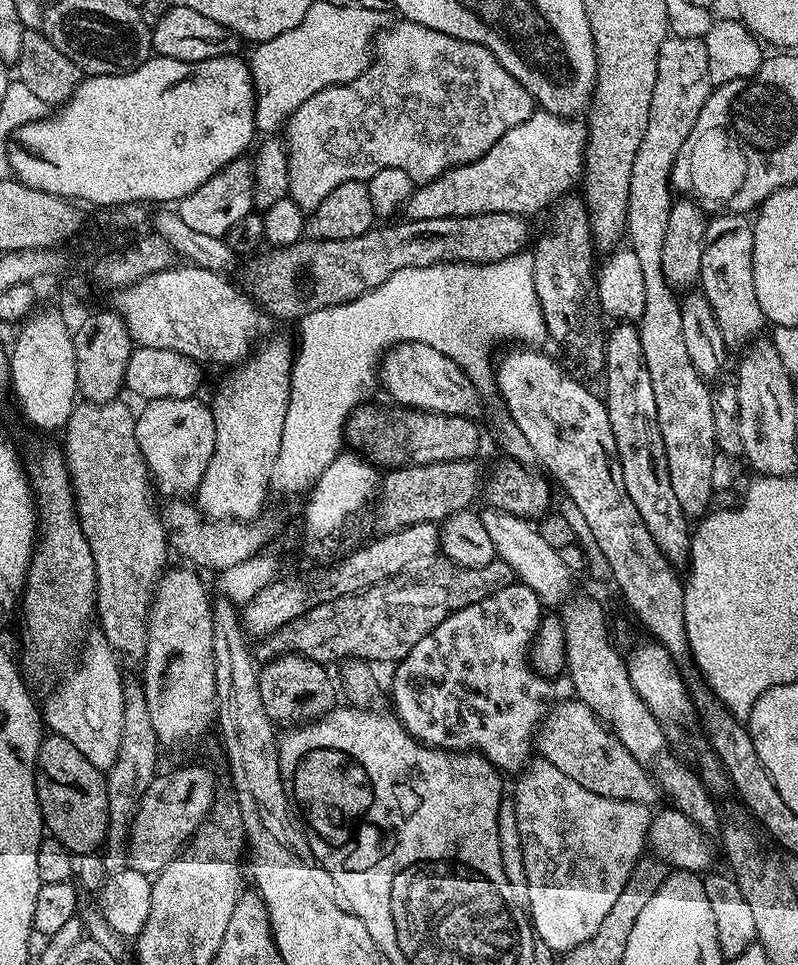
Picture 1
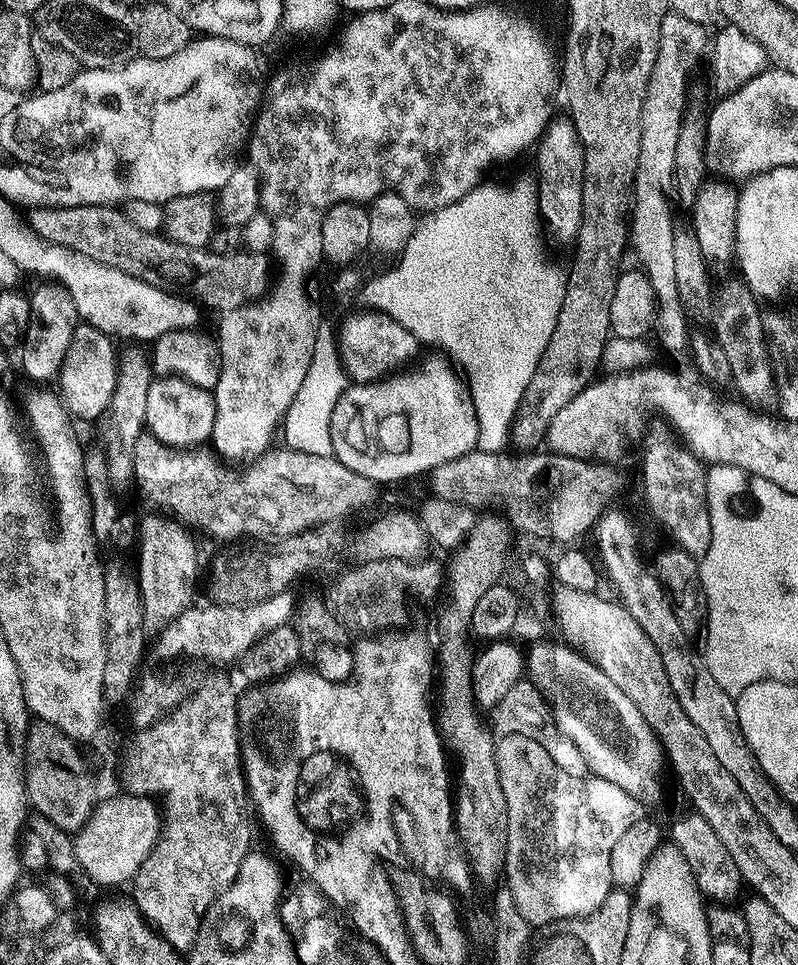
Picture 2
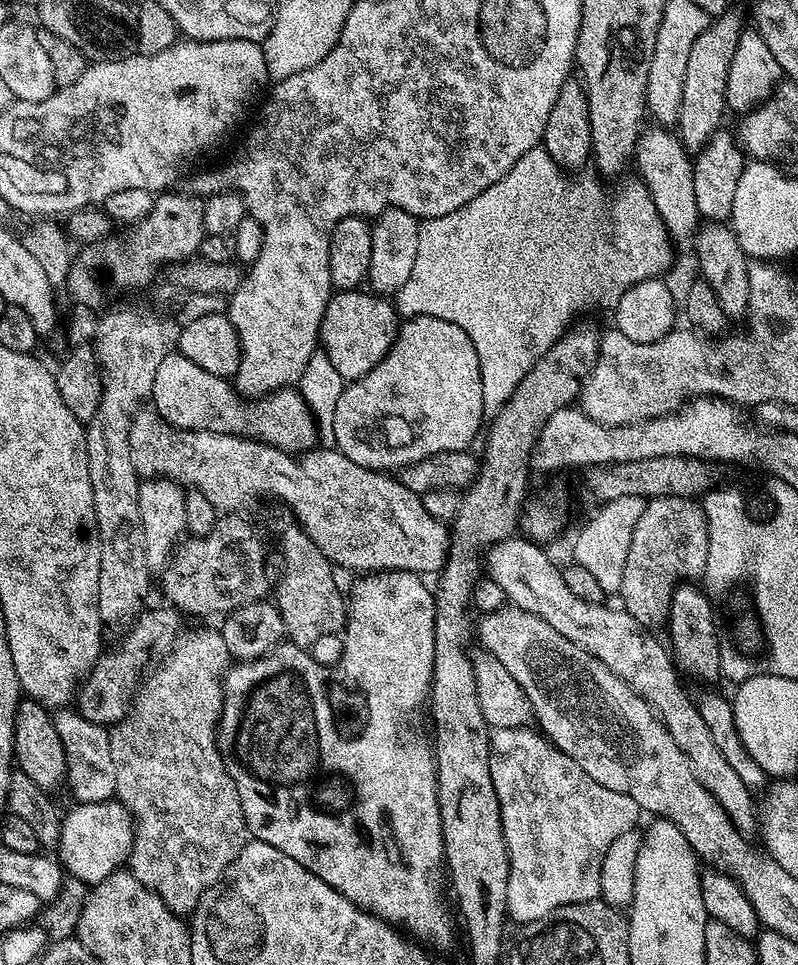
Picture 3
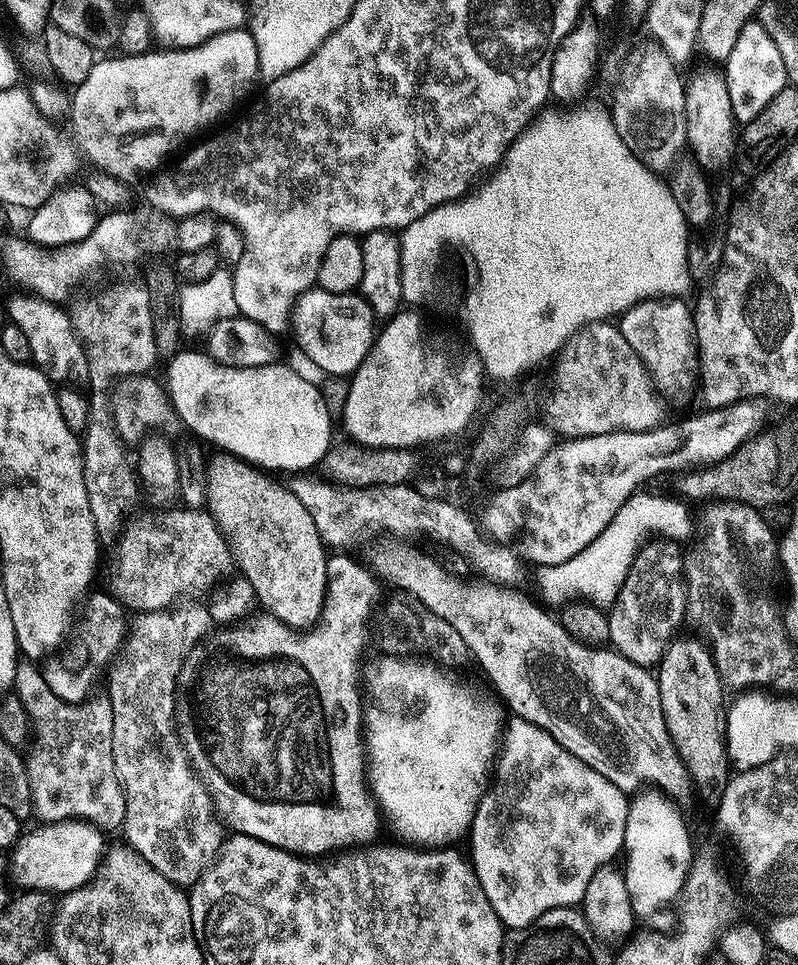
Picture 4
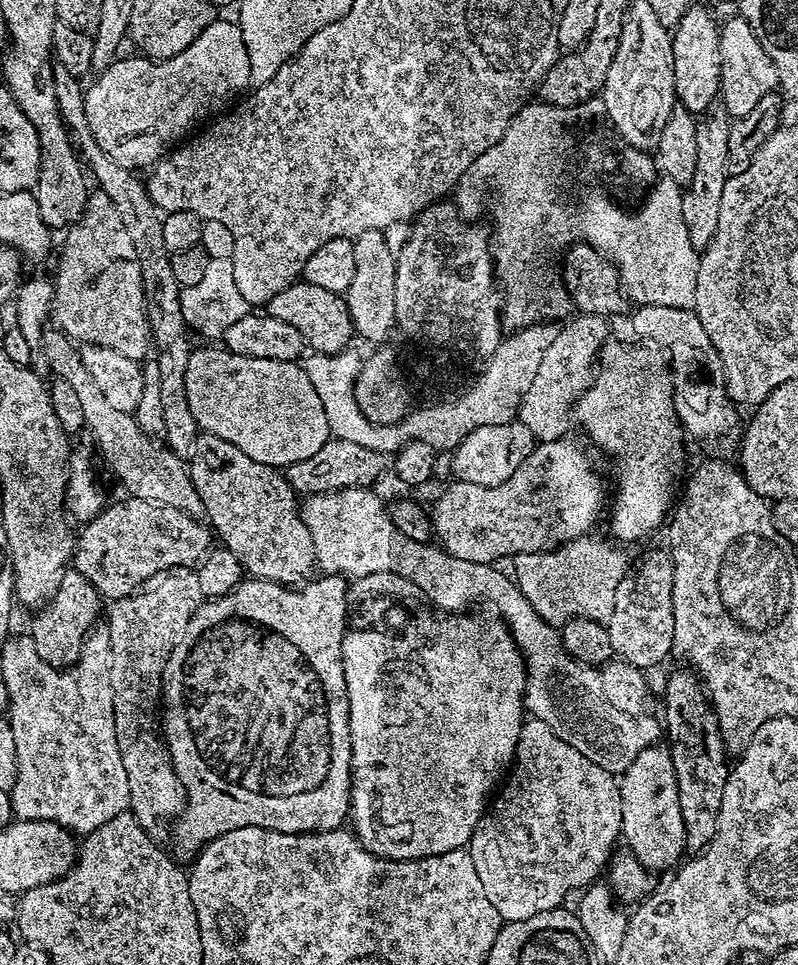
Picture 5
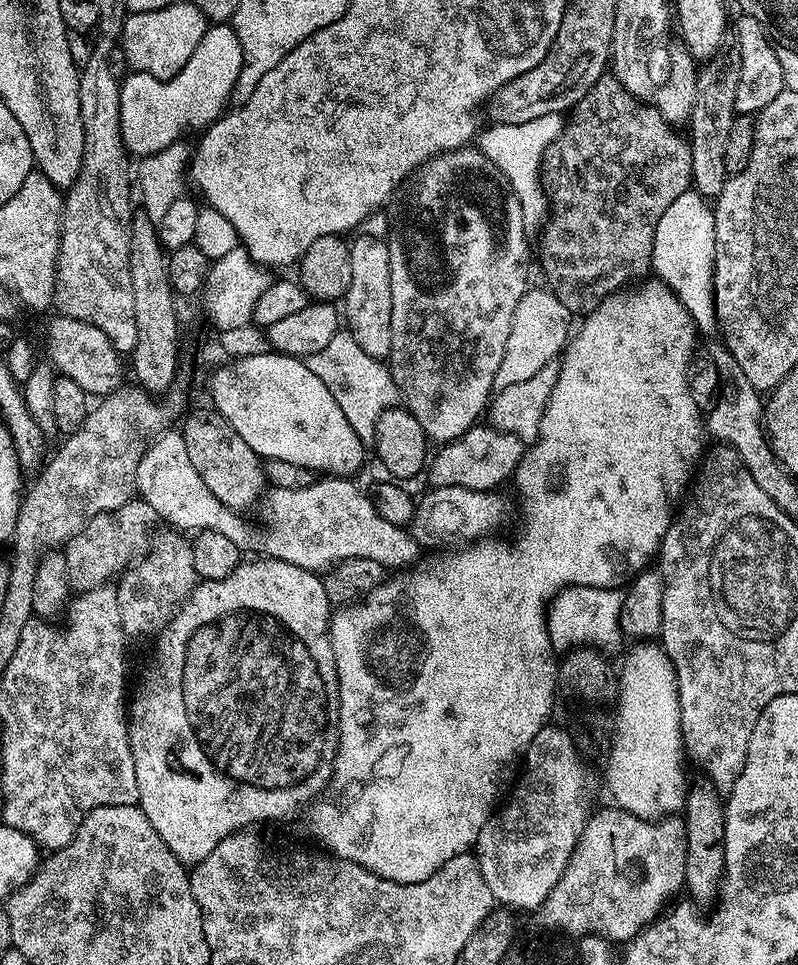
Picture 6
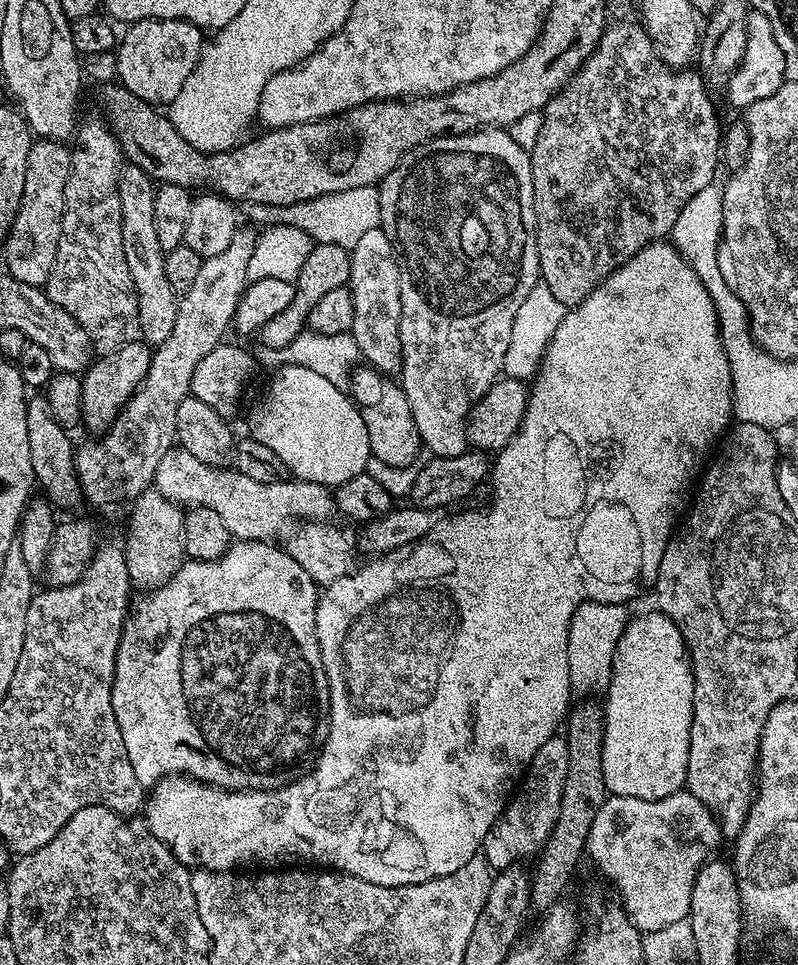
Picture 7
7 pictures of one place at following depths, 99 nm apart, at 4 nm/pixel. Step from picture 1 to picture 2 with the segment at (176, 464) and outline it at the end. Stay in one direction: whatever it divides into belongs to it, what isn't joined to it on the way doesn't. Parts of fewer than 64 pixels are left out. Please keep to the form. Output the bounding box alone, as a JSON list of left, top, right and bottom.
[146,377,216,450]

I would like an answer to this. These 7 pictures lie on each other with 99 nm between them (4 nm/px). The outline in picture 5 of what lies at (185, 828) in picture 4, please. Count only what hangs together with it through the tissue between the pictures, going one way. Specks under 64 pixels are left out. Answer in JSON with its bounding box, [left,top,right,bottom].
[106,567,205,829]

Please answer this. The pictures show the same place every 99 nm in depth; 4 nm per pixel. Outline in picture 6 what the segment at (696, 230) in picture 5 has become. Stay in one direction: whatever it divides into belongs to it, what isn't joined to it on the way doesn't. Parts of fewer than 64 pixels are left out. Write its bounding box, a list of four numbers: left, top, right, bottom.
[688,49,741,198]

